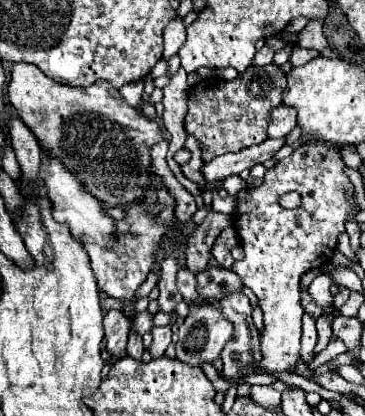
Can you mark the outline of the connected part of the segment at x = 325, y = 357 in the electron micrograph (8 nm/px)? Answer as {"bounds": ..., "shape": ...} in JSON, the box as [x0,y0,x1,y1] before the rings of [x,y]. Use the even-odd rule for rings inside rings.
{"bounds":[307,338,347,371],"shape":[[[331,338],[329,340],[329,344],[327,344],[327,348],[321,352],[321,354],[317,354],[315,358],[313,358],[313,362],[307,364],[307,367],[314,371],[321,364],[325,364],[325,362],[329,362],[329,360],[333,360],[335,356],[339,356],[339,354],[343,354],[343,352],[347,352],[347,348],[345,348],[345,344],[343,344],[343,340],[339,340],[339,338]]]}

